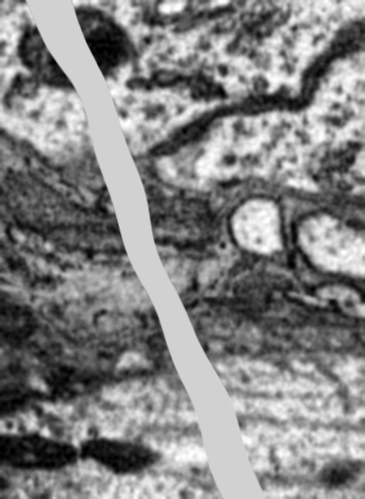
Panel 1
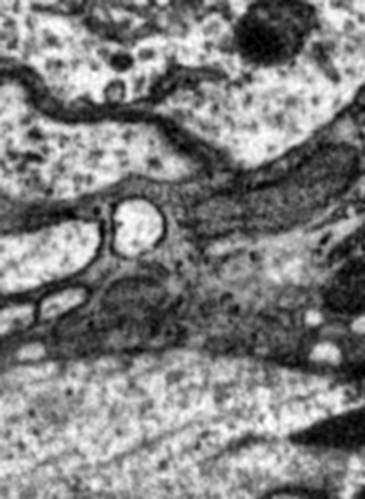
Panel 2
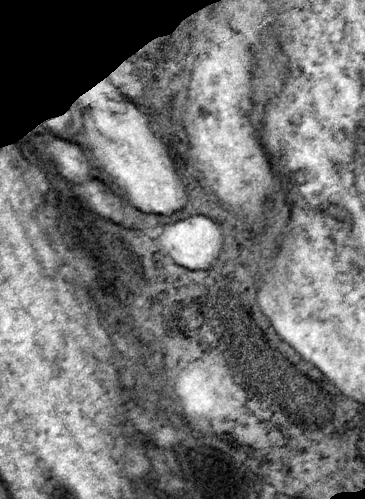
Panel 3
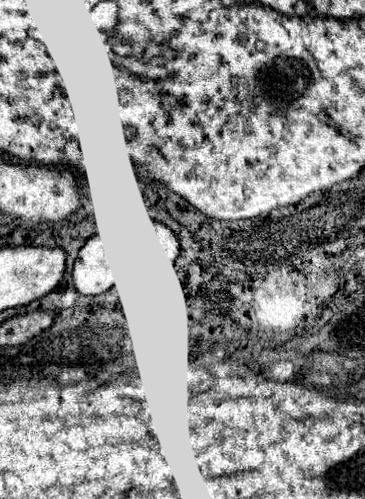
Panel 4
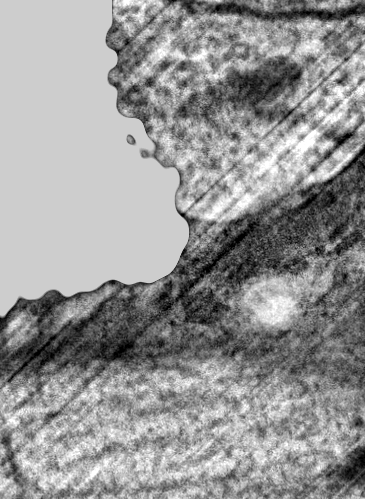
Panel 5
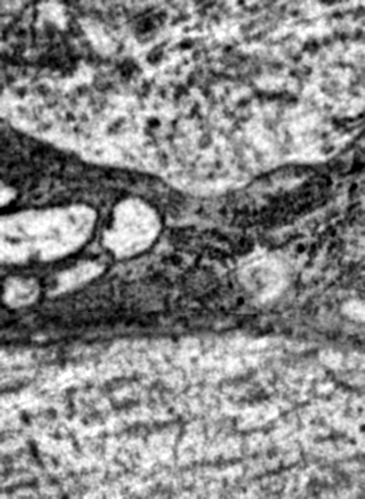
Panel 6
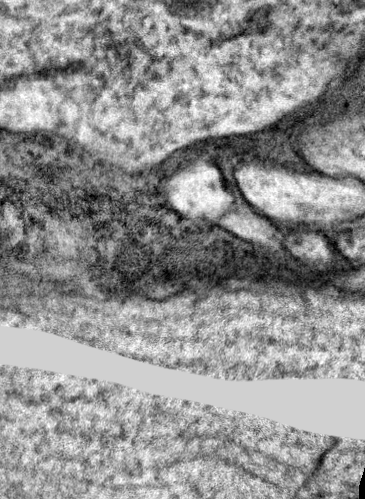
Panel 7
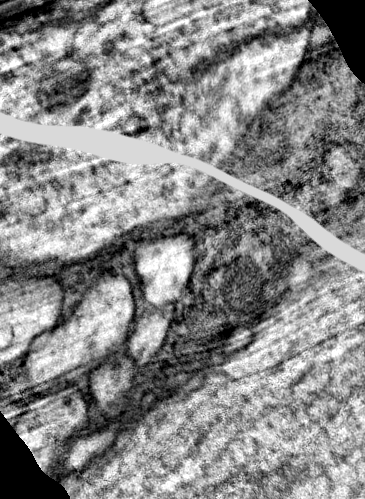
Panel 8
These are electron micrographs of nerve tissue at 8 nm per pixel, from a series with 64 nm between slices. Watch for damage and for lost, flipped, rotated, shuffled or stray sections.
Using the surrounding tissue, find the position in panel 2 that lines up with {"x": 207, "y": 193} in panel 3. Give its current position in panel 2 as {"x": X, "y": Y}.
{"x": 99, "y": 192}

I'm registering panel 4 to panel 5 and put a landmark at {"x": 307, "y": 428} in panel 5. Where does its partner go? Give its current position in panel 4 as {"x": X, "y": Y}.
{"x": 306, "y": 429}

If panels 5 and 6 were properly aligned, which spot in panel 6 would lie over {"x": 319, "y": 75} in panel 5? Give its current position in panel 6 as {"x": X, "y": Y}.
{"x": 319, "y": 57}

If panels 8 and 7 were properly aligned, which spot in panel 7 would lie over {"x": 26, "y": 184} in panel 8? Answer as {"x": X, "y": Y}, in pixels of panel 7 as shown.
{"x": 260, "y": 44}

